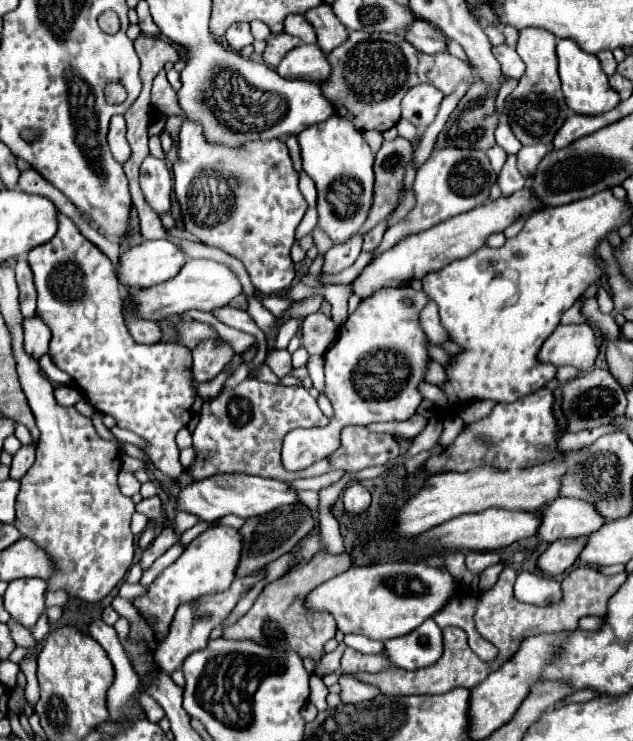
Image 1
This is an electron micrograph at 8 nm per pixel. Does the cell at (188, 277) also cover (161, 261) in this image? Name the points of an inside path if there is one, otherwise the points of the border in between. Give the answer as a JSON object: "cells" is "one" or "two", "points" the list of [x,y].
{"cells":"two","points":[[128,290],[154,287],[154,285],[169,281],[182,270],[183,264],[187,260]]}

